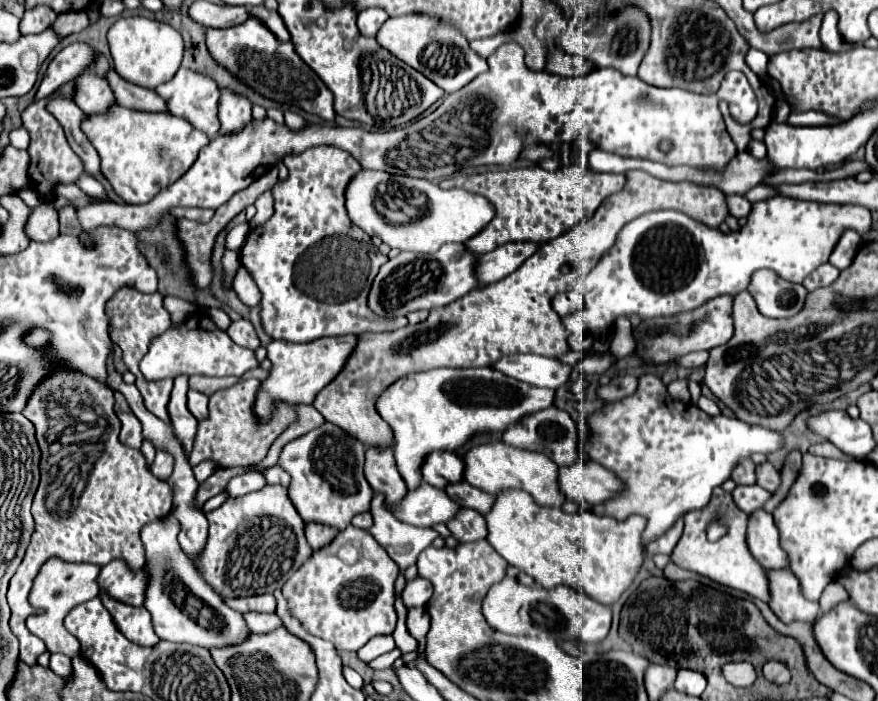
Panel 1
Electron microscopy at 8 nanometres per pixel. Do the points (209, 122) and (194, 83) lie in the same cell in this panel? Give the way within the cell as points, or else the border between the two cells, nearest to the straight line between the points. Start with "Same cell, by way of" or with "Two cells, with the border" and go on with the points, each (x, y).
Same cell, by way of (189, 109)

